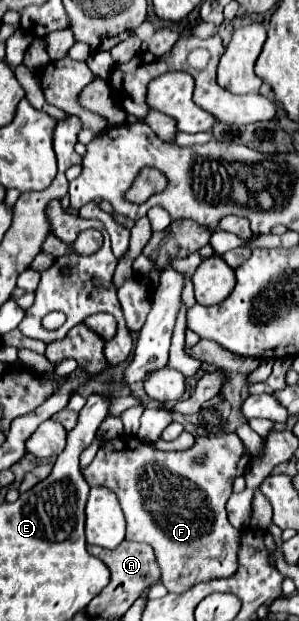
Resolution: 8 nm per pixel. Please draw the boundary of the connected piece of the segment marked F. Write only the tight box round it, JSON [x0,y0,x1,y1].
[83,433,249,593]

